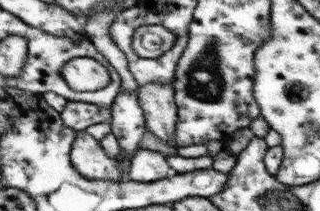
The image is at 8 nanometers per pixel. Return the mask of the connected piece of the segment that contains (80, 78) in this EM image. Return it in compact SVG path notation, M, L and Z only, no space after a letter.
M90 57L71 58L61 72L68 86L78 92L92 92L106 88L111 76L106 67Z

